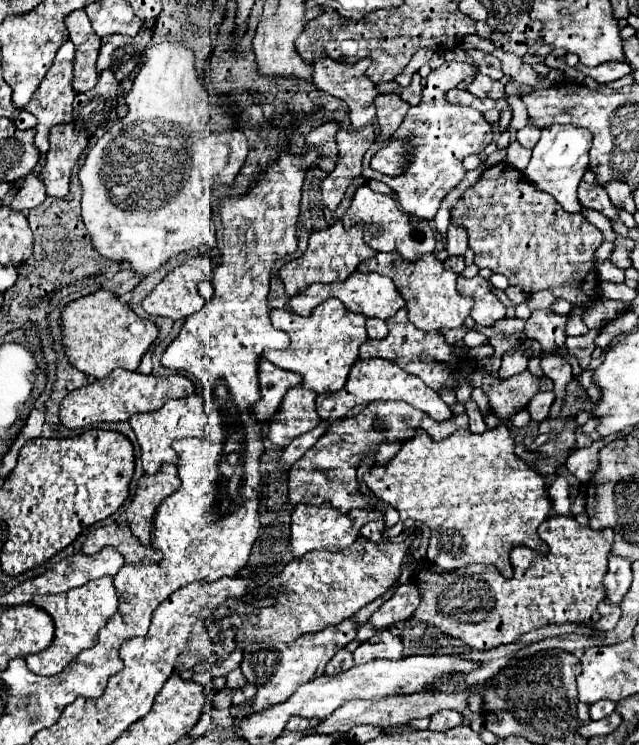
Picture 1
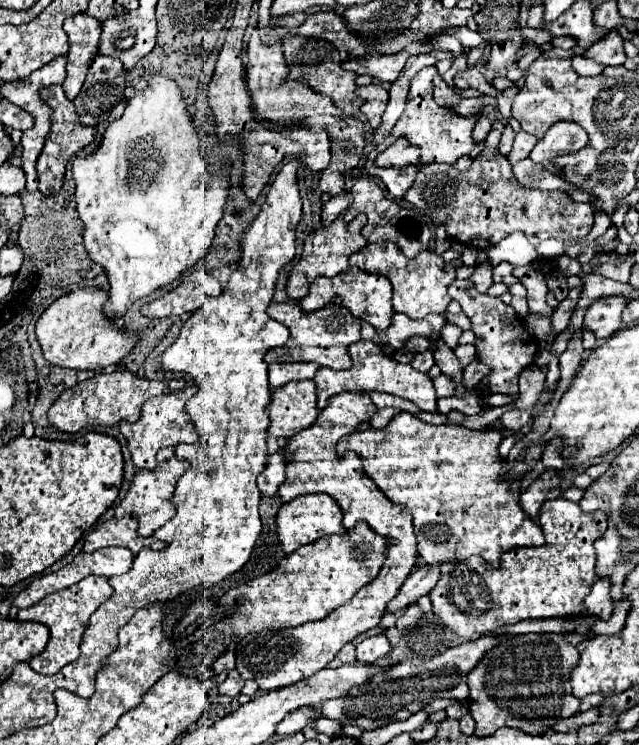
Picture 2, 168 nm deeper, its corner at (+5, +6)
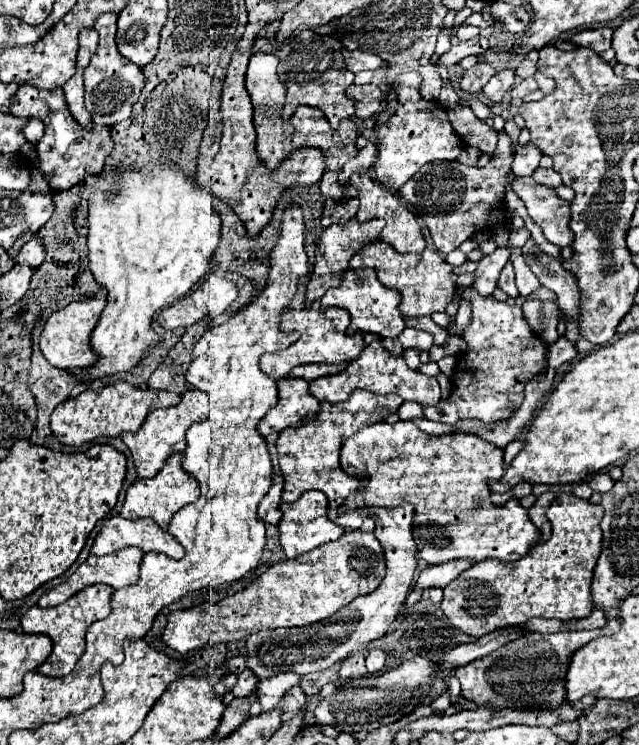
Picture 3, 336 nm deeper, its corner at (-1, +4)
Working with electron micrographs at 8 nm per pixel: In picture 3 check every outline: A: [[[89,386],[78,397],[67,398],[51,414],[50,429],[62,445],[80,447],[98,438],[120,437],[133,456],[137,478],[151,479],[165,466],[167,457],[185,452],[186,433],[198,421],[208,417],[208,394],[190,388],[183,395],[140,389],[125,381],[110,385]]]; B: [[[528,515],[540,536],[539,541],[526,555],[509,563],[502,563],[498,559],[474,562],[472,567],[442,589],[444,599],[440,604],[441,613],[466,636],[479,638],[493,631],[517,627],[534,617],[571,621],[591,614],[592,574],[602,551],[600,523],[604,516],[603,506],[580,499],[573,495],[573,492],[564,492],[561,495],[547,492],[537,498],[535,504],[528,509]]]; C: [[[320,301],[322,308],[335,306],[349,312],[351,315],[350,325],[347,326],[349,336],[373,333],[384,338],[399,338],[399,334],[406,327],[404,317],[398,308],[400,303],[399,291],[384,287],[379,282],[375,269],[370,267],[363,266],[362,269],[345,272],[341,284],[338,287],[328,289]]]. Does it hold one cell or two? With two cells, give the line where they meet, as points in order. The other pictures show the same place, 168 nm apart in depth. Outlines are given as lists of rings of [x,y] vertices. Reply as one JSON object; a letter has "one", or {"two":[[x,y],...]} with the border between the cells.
{"A":{"two":[[180,395],[179,400],[174,405],[152,410],[137,430],[124,432],[119,436]]},"B":{"two":[[556,495],[550,502],[545,514],[551,527],[551,534],[546,540],[539,541]]},"C":"one"}

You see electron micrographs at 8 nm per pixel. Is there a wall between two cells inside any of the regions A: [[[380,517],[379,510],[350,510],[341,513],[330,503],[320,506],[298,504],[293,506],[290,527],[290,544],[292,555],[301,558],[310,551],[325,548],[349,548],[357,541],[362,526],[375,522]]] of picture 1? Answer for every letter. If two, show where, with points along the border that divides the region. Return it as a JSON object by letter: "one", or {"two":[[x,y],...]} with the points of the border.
{"A":"one"}

